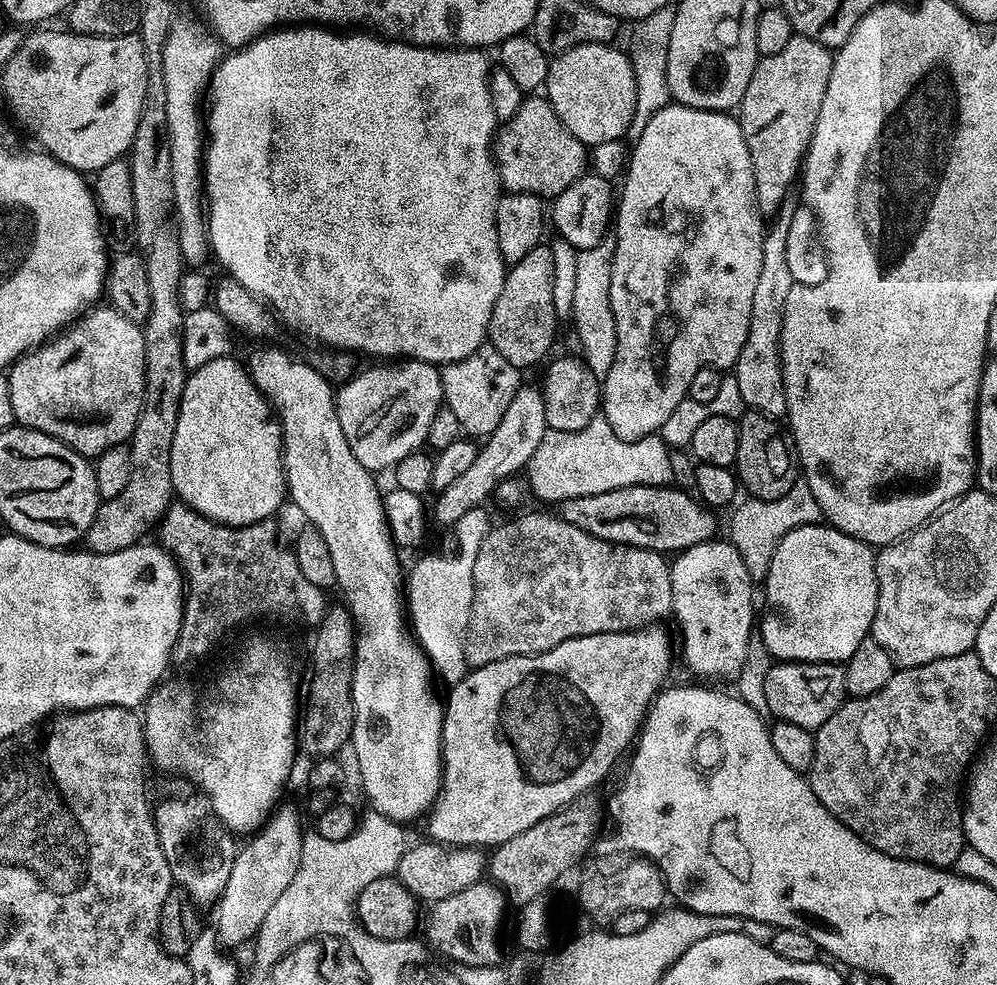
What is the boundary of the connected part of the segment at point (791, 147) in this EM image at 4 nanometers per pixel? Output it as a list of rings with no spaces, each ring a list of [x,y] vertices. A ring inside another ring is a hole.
[[[793,34],[778,54],[757,59],[750,86],[746,86],[746,94],[738,105],[738,119],[750,152],[756,205],[761,213],[774,214],[782,206],[782,198],[793,191],[792,182],[801,173],[818,110],[830,82],[833,55],[833,49]]]

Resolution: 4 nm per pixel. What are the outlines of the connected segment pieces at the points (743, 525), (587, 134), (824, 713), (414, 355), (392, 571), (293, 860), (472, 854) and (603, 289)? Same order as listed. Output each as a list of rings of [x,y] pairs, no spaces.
[[[798,482],[782,498],[773,500],[757,500],[755,498],[745,499],[745,504],[735,505],[736,513],[732,516],[732,536],[730,542],[742,554],[750,574],[754,578],[762,578],[768,572],[770,558],[774,558],[774,550],[790,530],[798,526],[807,524],[819,524],[822,517],[818,498],[810,490],[810,486],[803,482]]]
[[[579,44],[553,55],[546,98],[562,126],[586,146],[621,139],[634,117],[635,72],[627,51],[612,44]]]
[[[785,660],[773,663],[771,666],[773,668],[764,676],[764,700],[768,703],[768,708],[773,712],[776,720],[794,722],[794,726],[815,730],[821,728],[826,718],[830,718],[830,714],[837,712],[846,699],[844,668],[840,664],[815,664],[814,662]]]
[[[281,26],[229,52],[232,53],[229,56],[227,53],[213,69],[212,78],[206,89],[208,141],[204,150],[204,196],[206,197],[208,246],[214,260],[216,256],[217,262],[228,271],[225,273],[244,286],[250,294],[254,294],[263,304],[268,305],[275,319],[279,323],[281,320],[290,331],[297,332],[308,340],[317,340],[328,348],[336,348],[332,350],[339,350],[344,354],[361,352],[364,356],[407,358],[443,366],[458,362],[462,358],[470,358],[474,350],[485,347],[494,302],[498,302],[498,294],[502,294],[506,265],[502,258],[502,250],[498,250],[498,230],[496,229],[496,204],[502,195],[500,176],[496,173],[496,161],[493,157],[493,139],[498,131],[498,121],[494,114],[494,106],[490,102],[488,89],[490,63],[488,64],[487,58],[483,56],[483,51],[455,46],[422,48],[419,44],[404,44],[400,40],[390,40],[368,30],[333,30],[328,26]]]
[[[260,348],[253,354],[249,360],[246,360],[248,375],[256,384],[256,388],[260,391],[272,405],[275,415],[280,422],[280,435],[284,437],[284,478],[286,481],[286,492],[296,503],[296,508],[305,516],[307,523],[318,530],[318,534],[322,534],[326,546],[330,549],[330,559],[334,562],[334,574],[336,575],[336,588],[338,592],[344,595],[343,603],[346,605],[348,612],[354,621],[355,629],[364,636],[359,639],[355,654],[355,668],[353,670],[352,680],[352,702],[353,702],[353,726],[350,741],[350,749],[356,755],[356,768],[360,771],[360,780],[364,783],[364,792],[368,795],[368,800],[375,811],[381,812],[386,818],[397,822],[405,822],[404,820],[416,820],[425,815],[428,809],[440,795],[440,777],[442,775],[442,757],[440,754],[440,739],[442,738],[442,726],[444,725],[444,706],[441,697],[436,697],[436,692],[432,689],[432,680],[434,681],[434,673],[428,658],[419,644],[416,643],[415,636],[410,631],[409,621],[406,619],[406,600],[402,595],[402,576],[400,580],[400,570],[398,568],[398,560],[396,552],[398,545],[392,540],[392,531],[388,529],[388,519],[384,513],[384,502],[382,499],[382,488],[376,485],[377,477],[368,471],[366,466],[362,466],[362,462],[358,462],[358,458],[354,458],[354,450],[350,450],[350,446],[346,442],[346,434],[342,434],[342,422],[338,422],[338,410],[336,409],[336,394],[333,385],[330,383],[329,377],[323,371],[320,372],[316,368],[311,368],[304,361],[299,360],[296,356],[291,356],[288,352],[283,352],[280,348]]]
[[[282,804],[269,817],[264,827],[249,839],[251,841],[237,851],[226,889],[216,903],[218,912],[214,931],[223,947],[233,950],[232,948],[246,941],[249,943],[255,937],[266,914],[298,872],[304,837],[300,818],[293,806]]]
[[[423,842],[405,847],[402,858],[395,870],[396,879],[402,882],[406,890],[416,897],[417,901],[435,902],[466,890],[466,886],[481,883],[486,872],[486,856],[478,848],[449,848],[447,844]]]
[[[606,232],[597,246],[579,249],[576,254],[577,277],[575,281],[572,326],[580,344],[581,359],[595,376],[604,377],[613,364],[617,352],[617,332],[613,310],[610,306],[610,274],[613,272],[614,250],[617,249],[615,233]]]

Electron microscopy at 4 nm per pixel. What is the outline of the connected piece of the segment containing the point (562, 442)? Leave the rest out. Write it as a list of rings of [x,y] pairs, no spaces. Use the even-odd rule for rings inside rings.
[[[598,414],[582,430],[573,432],[553,432],[548,430],[534,451],[526,467],[526,476],[536,487],[540,500],[559,502],[566,498],[582,498],[582,494],[603,494],[606,490],[618,490],[622,486],[668,486],[673,483],[670,470],[670,448],[659,435],[643,436],[637,440],[623,440],[610,430],[603,414]]]

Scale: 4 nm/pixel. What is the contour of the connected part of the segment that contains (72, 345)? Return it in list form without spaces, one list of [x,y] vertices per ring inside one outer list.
[[[93,306],[82,316],[76,317],[67,328],[56,333],[51,340],[45,340],[38,348],[24,353],[15,364],[7,369],[6,375],[10,382],[10,402],[14,405],[14,418],[21,428],[33,428],[42,434],[50,434],[67,448],[73,448],[80,456],[95,458],[102,455],[108,448],[119,444],[128,444],[132,439],[132,431],[140,417],[140,407],[144,401],[144,329],[139,324],[130,322],[130,318],[122,318],[118,310],[110,306]]]

